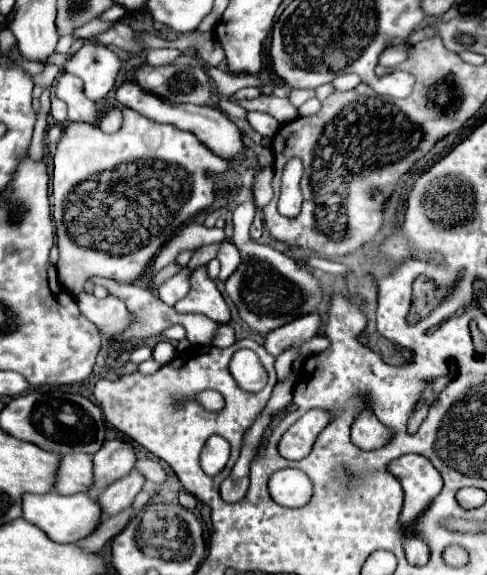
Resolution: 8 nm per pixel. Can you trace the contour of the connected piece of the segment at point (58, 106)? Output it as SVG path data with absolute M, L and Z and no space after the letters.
M52 98L52 112L50 114L56 124L64 124L66 122L66 104L58 98Z

